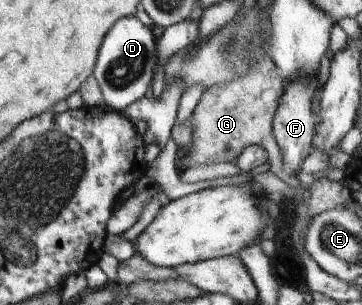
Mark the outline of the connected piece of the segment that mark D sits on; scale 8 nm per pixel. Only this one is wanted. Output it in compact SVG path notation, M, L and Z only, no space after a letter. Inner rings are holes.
M135 16L117 20L103 36L97 50L93 78L101 90L105 107L121 113L125 106L145 94L157 64L156 44L150 27L143 25Z

